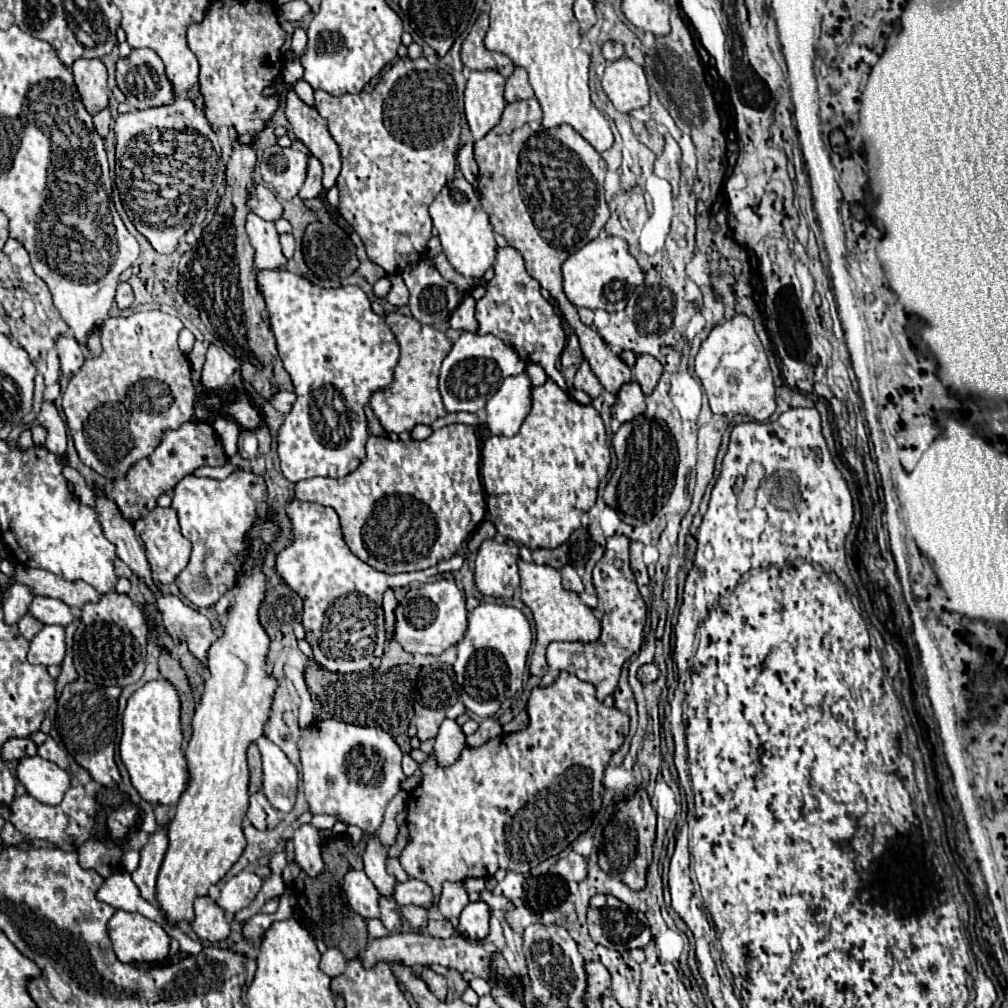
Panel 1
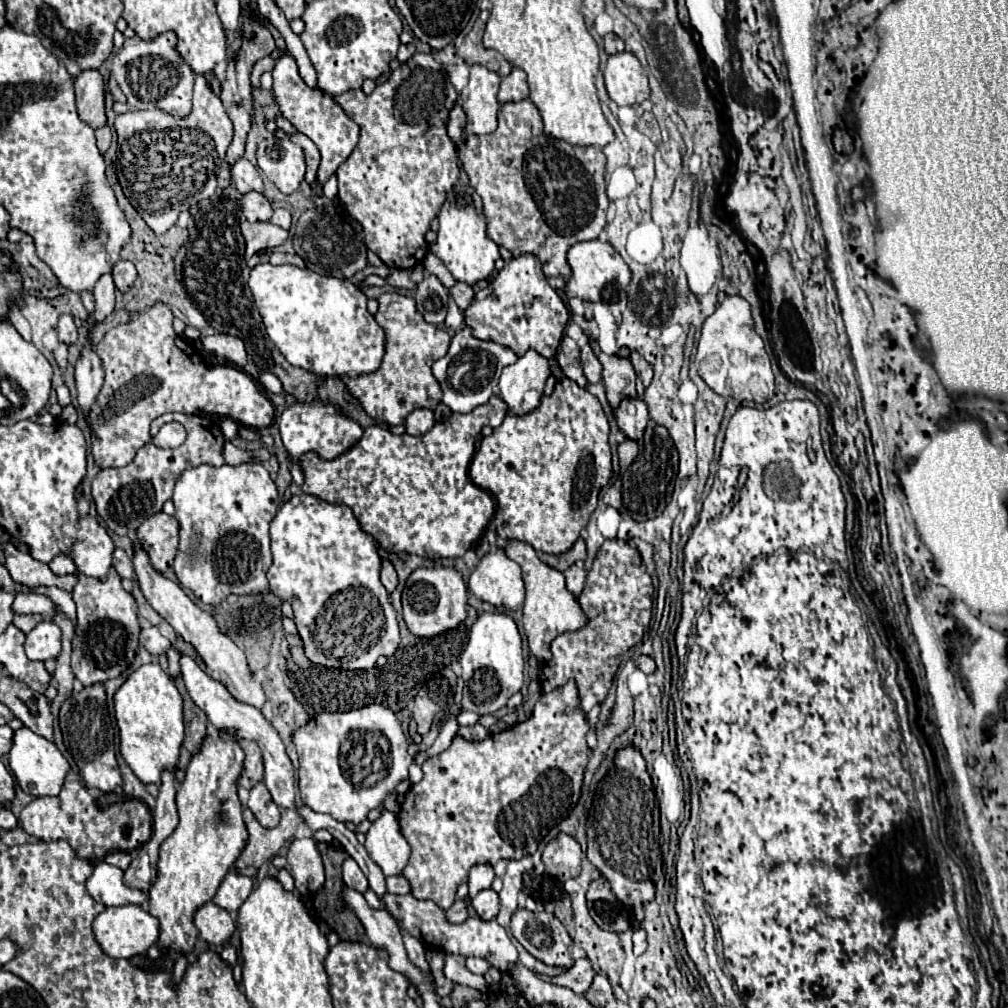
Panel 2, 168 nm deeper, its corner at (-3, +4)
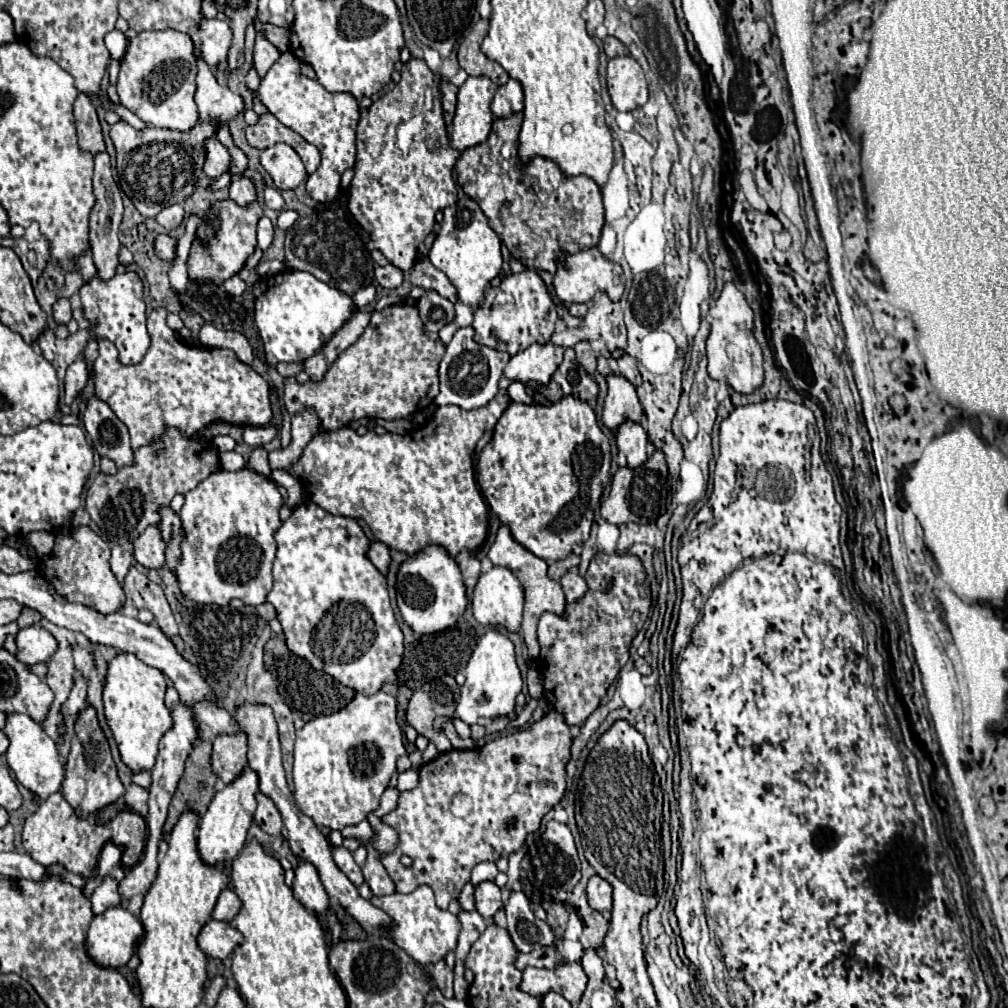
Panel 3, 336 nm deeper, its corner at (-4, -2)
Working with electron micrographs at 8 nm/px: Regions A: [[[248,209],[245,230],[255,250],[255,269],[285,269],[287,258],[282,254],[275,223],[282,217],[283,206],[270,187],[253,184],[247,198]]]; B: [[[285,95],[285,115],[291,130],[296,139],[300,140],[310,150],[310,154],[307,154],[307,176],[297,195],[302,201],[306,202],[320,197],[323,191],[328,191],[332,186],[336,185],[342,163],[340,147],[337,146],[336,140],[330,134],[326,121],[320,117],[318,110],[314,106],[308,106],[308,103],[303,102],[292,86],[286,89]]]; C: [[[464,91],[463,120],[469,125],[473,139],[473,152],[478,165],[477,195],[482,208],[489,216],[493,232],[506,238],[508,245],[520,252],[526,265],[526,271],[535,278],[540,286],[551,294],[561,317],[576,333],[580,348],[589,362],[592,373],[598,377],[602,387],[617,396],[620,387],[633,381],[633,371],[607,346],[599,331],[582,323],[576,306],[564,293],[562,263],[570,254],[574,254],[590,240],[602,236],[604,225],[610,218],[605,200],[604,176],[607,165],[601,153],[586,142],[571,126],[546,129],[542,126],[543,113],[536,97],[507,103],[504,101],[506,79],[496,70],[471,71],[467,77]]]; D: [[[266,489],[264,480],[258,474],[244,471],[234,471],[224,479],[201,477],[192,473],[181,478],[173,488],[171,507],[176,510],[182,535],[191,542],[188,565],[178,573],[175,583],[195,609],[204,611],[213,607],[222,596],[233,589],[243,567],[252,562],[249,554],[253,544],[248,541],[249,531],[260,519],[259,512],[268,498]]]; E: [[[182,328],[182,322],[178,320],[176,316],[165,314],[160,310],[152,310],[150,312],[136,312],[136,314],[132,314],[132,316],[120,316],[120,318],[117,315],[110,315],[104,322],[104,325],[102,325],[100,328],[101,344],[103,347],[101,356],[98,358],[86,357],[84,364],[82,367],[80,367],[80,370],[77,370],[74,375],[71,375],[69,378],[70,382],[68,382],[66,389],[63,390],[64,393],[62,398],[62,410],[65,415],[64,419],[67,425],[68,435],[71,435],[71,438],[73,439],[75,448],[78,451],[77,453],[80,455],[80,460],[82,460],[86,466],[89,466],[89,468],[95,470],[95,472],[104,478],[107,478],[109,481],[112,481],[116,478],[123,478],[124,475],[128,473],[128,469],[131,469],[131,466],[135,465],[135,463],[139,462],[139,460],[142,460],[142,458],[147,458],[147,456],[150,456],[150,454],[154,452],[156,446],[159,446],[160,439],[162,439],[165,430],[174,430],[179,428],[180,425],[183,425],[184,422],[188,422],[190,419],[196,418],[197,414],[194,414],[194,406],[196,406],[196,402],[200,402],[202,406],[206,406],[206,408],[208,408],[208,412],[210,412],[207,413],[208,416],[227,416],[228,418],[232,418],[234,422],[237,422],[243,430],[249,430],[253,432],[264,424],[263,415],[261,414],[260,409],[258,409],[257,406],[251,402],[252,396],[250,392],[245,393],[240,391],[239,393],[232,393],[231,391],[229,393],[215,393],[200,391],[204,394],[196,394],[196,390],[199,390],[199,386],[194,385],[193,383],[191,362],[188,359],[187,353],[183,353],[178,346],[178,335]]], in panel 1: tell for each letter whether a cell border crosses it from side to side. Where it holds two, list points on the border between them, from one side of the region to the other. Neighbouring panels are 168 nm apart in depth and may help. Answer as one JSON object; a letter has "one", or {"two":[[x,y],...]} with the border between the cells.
{"A":{"two":[[250,211],[257,213],[264,219],[275,222]]},"B":{"two":[[310,153],[322,166],[321,183],[324,190]]},"C":{"two":[[507,103],[504,106],[499,121],[483,136],[473,141]]},"D":"one","E":"one"}

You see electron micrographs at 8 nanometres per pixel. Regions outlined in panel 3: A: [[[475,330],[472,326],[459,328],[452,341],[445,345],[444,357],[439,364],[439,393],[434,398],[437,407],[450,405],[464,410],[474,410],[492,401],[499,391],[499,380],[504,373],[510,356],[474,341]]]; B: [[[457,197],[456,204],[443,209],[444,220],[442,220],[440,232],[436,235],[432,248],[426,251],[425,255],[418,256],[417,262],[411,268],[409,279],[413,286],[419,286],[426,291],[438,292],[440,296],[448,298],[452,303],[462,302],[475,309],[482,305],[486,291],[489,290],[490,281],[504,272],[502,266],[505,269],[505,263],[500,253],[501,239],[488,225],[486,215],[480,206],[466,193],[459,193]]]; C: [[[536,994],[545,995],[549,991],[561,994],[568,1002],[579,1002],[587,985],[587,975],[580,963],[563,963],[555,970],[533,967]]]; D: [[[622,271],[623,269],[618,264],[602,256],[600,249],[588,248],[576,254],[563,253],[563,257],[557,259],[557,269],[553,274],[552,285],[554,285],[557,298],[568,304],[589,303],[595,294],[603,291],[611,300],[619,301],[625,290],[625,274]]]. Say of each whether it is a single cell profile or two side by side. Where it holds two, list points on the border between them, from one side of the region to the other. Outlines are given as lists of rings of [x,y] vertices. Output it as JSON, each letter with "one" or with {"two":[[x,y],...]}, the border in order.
{"A":"one","B":{"two":[[425,255],[449,280],[455,290],[454,296],[457,301]]},"C":"one","D":"one"}

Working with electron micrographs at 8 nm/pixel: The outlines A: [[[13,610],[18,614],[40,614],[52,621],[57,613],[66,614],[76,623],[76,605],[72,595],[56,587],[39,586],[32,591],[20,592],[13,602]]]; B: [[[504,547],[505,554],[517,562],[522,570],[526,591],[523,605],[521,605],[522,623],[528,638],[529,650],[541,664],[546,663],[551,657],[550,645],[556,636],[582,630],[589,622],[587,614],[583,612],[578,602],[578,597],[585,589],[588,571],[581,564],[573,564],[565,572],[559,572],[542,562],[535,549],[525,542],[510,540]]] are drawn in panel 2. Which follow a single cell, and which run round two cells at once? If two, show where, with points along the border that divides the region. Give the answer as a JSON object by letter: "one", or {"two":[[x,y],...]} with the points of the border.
{"A":{"two":[[33,591],[44,593],[56,605],[58,612]]},"B":{"two":[[563,573],[566,587],[577,597]]}}

